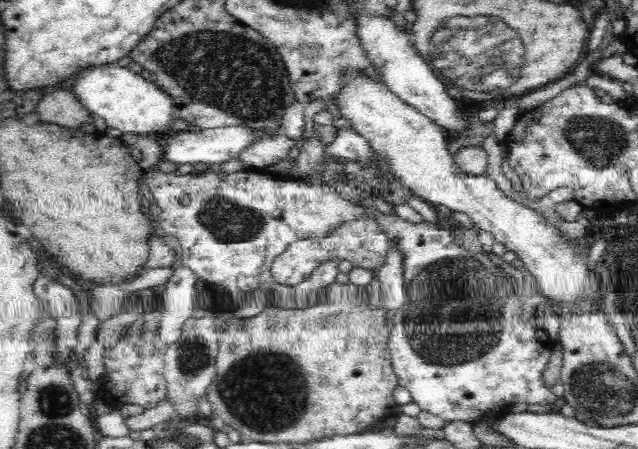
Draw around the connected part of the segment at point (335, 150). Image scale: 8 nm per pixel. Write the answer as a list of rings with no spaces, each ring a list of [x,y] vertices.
[[[339,130],[336,140],[325,148],[326,156],[356,160],[358,163],[374,163],[378,154],[358,132],[352,130]]]

